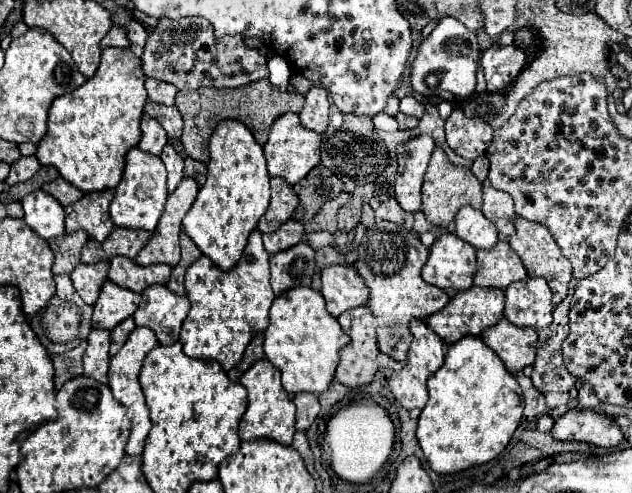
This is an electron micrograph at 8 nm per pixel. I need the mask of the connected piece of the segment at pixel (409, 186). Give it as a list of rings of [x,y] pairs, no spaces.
[[[415,136],[397,146],[397,180],[395,198],[405,212],[417,212],[421,208],[421,186],[429,158],[435,150],[431,136]]]

